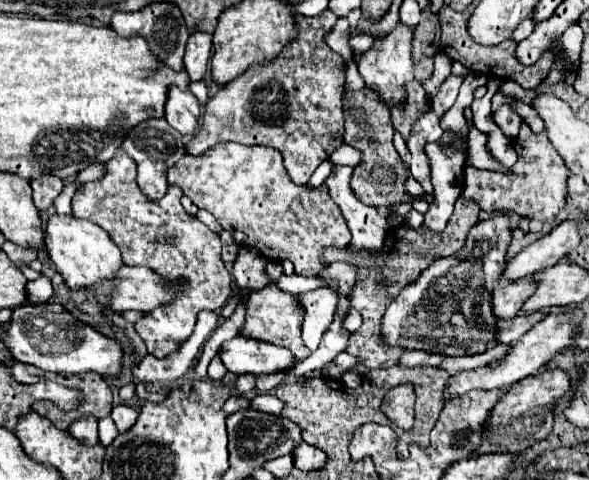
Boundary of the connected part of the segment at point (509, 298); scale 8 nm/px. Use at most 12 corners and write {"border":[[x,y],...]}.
{"border":[[531,279],[497,283],[491,309],[497,319],[519,313],[531,295]]}

